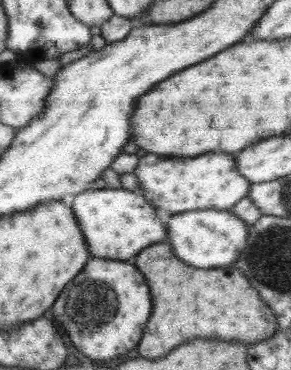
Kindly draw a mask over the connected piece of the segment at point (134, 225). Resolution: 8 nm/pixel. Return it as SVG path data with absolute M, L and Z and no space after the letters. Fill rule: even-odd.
M123 187L103 189L87 189L74 196L71 208L75 219L87 238L91 256L109 260L127 260L139 254L147 246L155 242L163 242L167 238L167 230L157 217L155 205L145 202L138 191L125 190Z

